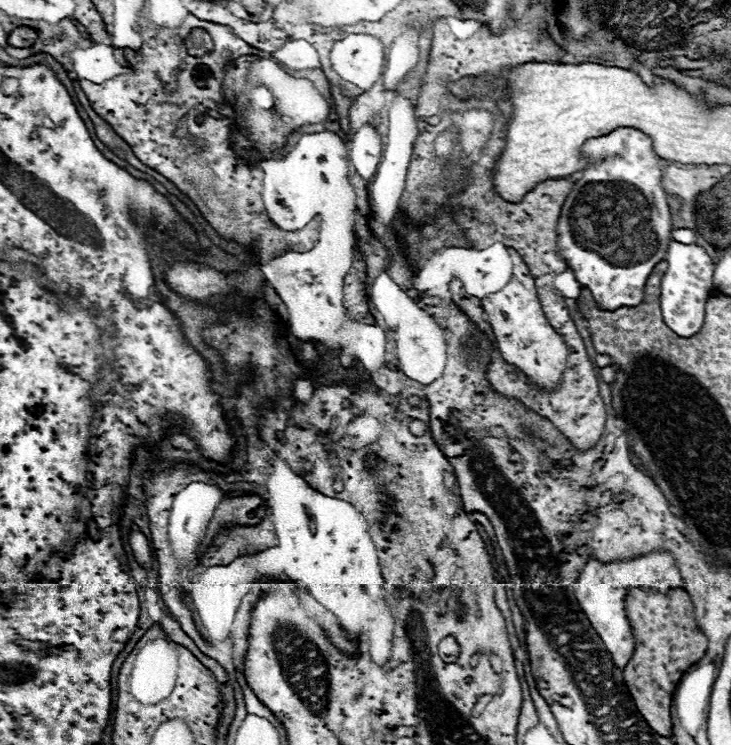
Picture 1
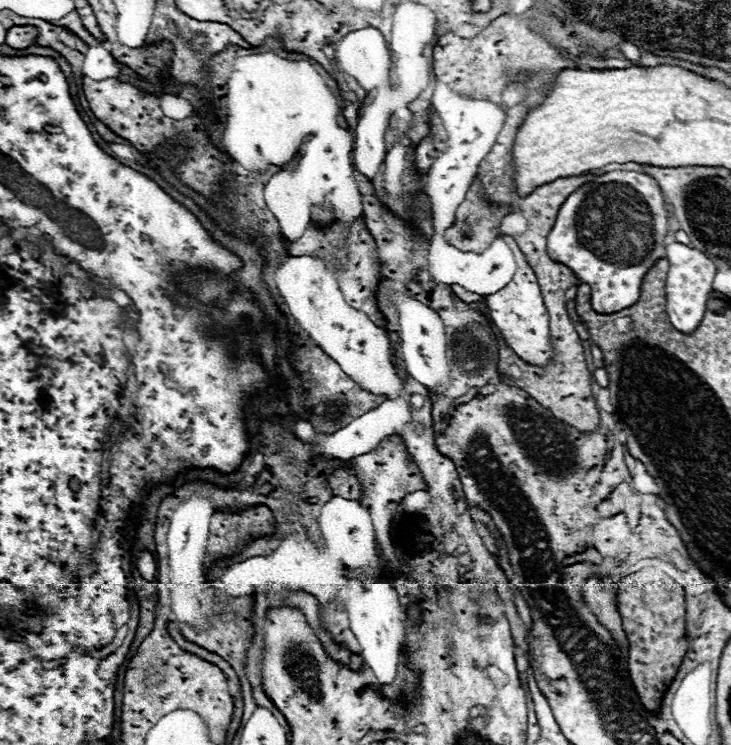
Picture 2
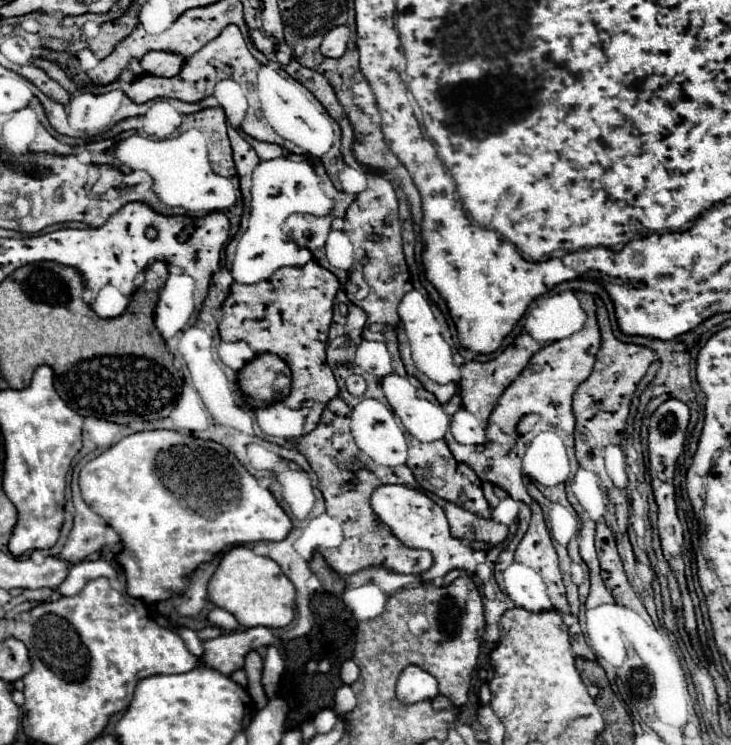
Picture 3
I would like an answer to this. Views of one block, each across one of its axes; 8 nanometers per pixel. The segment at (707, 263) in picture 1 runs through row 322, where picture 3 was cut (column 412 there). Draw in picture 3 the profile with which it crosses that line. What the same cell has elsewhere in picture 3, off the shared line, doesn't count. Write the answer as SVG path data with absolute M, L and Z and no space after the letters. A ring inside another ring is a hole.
M408 666L398 678L398 700L404 704L414 704L420 700L430 700L438 696L438 682L434 676L418 666Z

